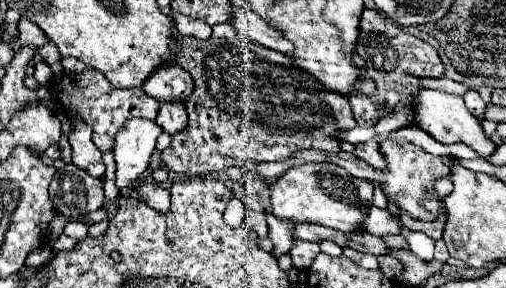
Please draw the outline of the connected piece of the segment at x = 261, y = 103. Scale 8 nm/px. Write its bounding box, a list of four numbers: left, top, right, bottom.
[162,37,356,179]

